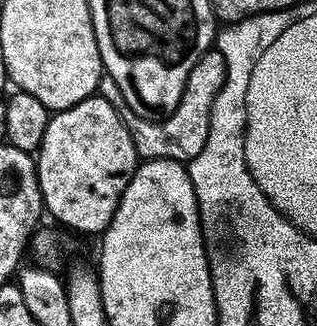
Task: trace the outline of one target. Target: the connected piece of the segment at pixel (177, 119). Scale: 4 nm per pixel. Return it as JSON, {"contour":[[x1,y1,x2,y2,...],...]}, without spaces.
{"contour":[[217,48,207,50,193,64,193,72,189,72,189,80,183,89,181,100,177,104,175,113,156,124,147,118,137,116,132,110,122,111,123,123,131,134,135,145,135,153,140,159,164,158,165,160,177,160,188,164,198,156,201,148,205,148,206,136,209,134,210,114,215,107,215,101,227,79,227,65,225,56]]}

